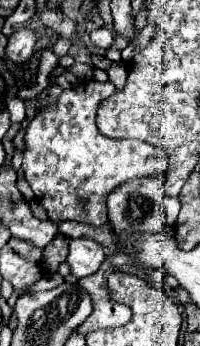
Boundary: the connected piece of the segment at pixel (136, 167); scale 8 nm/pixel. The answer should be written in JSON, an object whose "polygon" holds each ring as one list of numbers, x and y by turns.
{"polygon":[[84,82,62,92,58,104,40,112,26,130,26,152,22,172,38,202,54,222,76,220,90,226,108,224,108,194,136,178,156,176,162,182,168,174,168,156,162,148,140,140,106,138,96,128,96,110,114,92,112,82]]}

